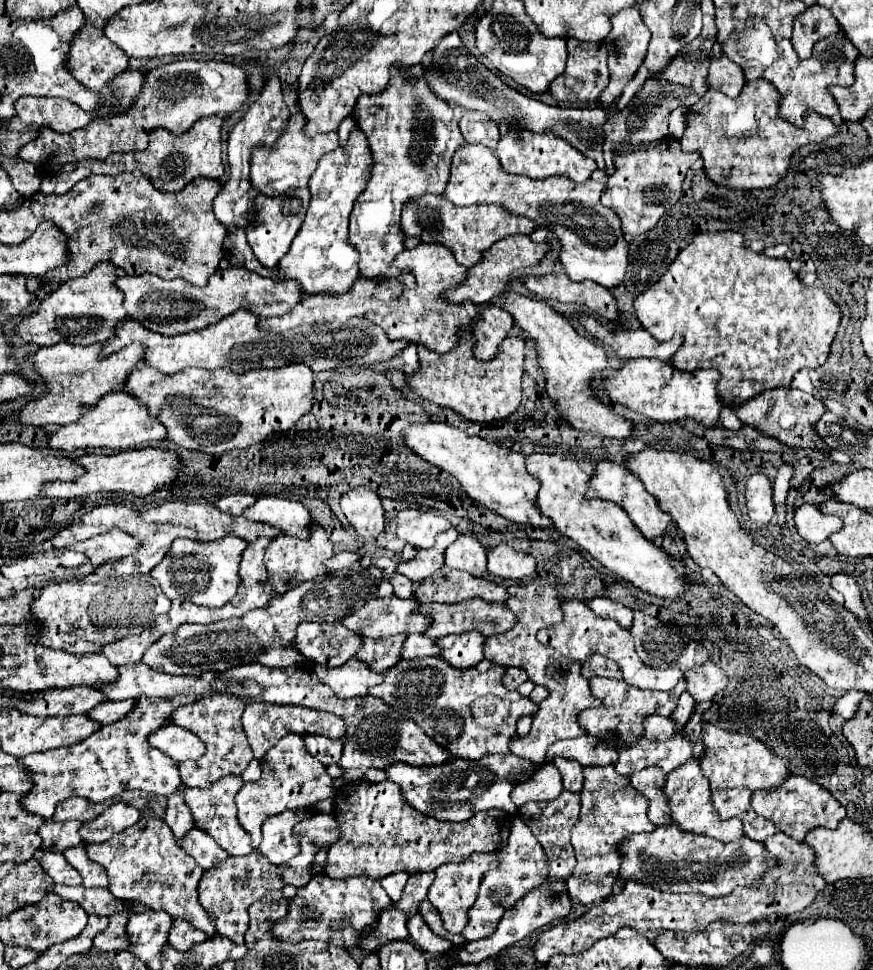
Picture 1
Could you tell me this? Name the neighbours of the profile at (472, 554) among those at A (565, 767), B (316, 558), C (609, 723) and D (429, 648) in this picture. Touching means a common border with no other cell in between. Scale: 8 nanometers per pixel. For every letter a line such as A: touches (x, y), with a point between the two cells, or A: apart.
A: apart
B: apart
C: apart
D: apart

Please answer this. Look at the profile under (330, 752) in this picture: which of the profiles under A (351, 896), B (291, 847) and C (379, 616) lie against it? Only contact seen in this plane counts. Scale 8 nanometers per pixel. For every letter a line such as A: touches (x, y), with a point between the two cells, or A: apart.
A: apart
B: apart
C: apart

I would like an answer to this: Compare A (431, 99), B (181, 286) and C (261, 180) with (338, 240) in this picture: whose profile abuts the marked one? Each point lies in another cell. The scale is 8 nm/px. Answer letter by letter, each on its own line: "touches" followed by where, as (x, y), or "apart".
A: touches (356, 199)
B: touches (292, 280)
C: touches (318, 163)

